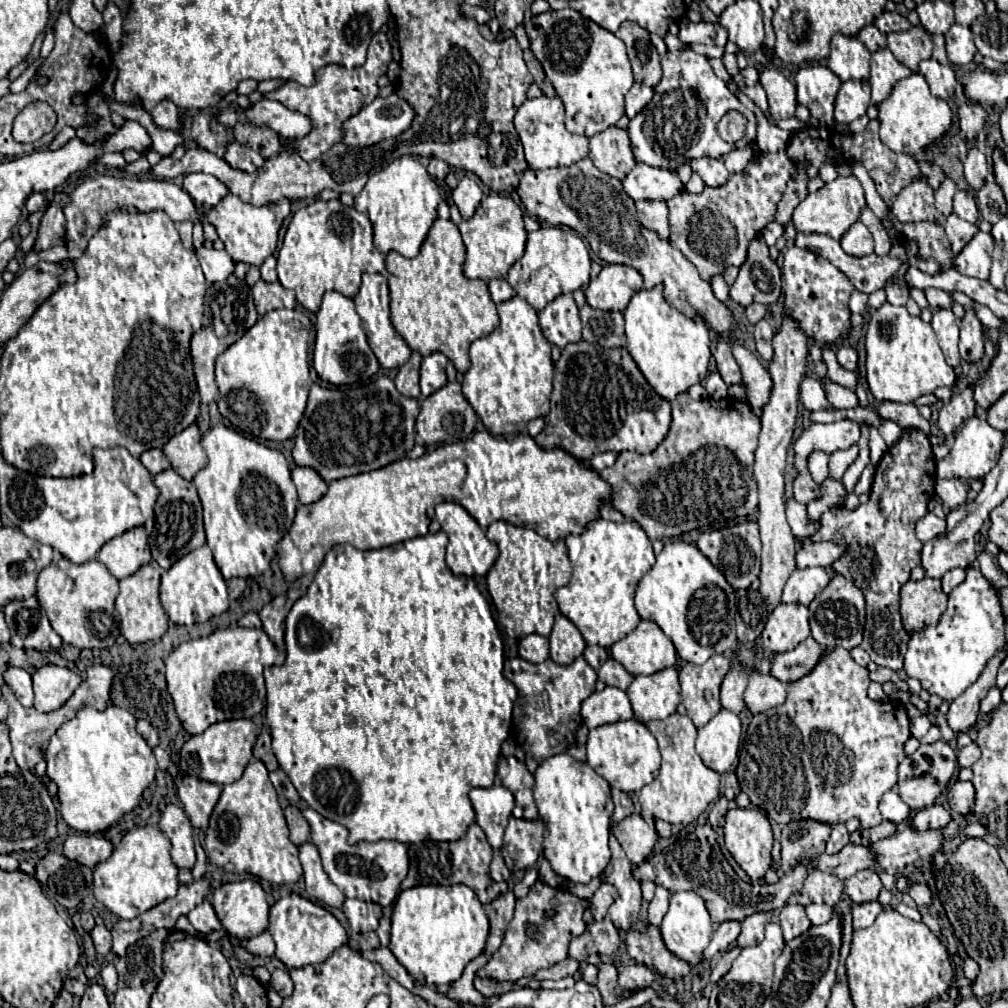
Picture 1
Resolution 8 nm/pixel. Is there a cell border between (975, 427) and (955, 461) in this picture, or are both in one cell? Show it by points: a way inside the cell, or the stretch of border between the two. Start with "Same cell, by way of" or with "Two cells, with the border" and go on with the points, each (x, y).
Same cell, by way of (976, 448)

